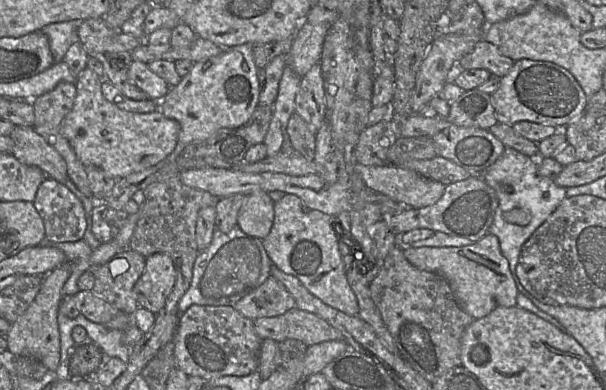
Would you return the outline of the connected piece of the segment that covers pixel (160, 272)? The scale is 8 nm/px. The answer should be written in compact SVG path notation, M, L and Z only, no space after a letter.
M163 253L146 258L146 267L134 286L134 295L140 307L154 314L164 312L166 299L176 283L172 259Z

